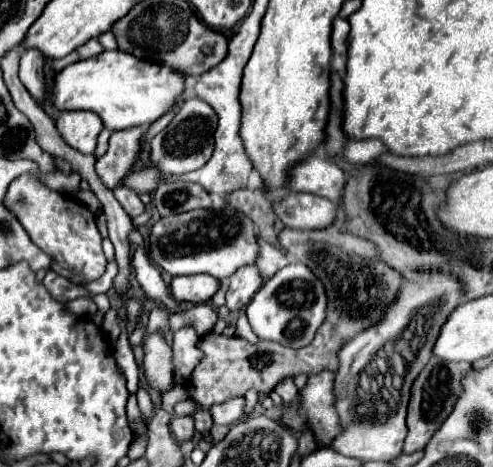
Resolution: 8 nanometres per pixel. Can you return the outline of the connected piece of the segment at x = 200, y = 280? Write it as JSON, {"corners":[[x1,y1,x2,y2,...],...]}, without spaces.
{"corners":[[185,275,185,277,173,277,171,281,171,295,179,303,181,301,205,303,215,295,217,289,219,281,209,275]]}

